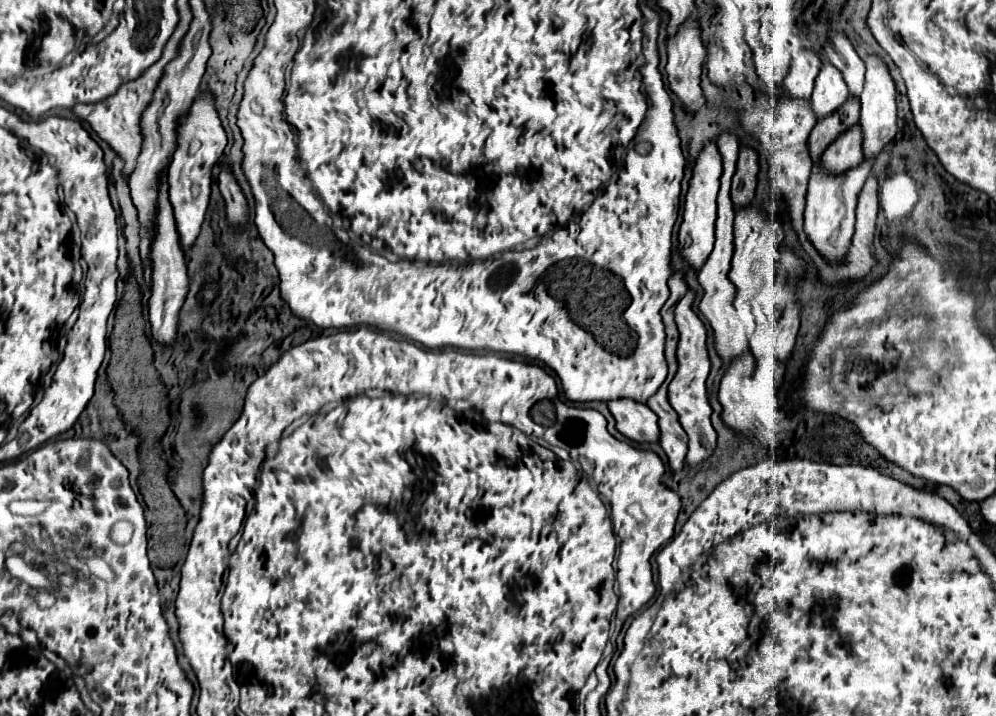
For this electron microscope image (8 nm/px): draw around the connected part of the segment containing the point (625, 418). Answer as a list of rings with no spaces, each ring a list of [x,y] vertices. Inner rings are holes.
[[[608,402],[612,416],[616,418],[616,428],[630,440],[638,444],[658,444],[660,442],[660,428],[658,416],[640,402]]]

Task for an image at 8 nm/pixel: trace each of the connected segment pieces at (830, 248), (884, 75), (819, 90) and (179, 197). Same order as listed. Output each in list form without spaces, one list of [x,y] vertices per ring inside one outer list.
[[[864,160],[860,164],[860,170],[852,170],[852,174],[844,174],[844,178],[820,178],[816,174],[816,166],[820,166],[820,162],[816,162],[812,166],[812,176],[810,176],[810,186],[808,186],[808,196],[806,196],[806,212],[804,212],[804,232],[808,236],[808,240],[814,244],[814,248],[832,264],[844,264],[844,258],[848,254],[848,248],[852,244],[852,234],[854,234],[854,210],[856,210],[856,202],[858,202],[858,194],[866,182],[866,178],[870,176],[872,170],[872,162]]]
[[[876,56],[866,58],[866,84],[864,92],[860,96],[862,102],[862,114],[860,114],[860,130],[862,130],[862,152],[864,158],[876,160],[882,148],[892,142],[896,136],[896,100],[894,100],[894,82],[884,62],[880,62]]]
[[[824,64],[820,68],[820,74],[816,76],[810,100],[816,120],[824,120],[830,114],[834,114],[846,100],[848,100],[848,88],[840,78],[840,70],[836,70],[832,64]]]
[[[200,94],[196,102],[192,104],[192,110],[188,112],[188,118],[180,122],[178,148],[168,168],[168,200],[174,210],[176,232],[180,236],[180,246],[184,252],[188,252],[194,246],[200,234],[200,226],[202,226],[202,220],[208,208],[208,198],[210,198],[212,166],[222,156],[224,146],[226,146],[226,134],[220,124],[218,112],[214,108],[214,96]]]

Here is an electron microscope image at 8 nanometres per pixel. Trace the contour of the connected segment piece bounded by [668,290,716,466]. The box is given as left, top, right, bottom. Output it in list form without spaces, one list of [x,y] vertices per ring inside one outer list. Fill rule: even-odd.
[[[690,290],[674,310],[676,324],[680,330],[680,342],[678,342],[678,372],[668,386],[668,400],[670,400],[670,406],[678,412],[680,424],[684,426],[684,430],[690,438],[686,462],[690,466],[696,466],[702,460],[710,458],[712,452],[716,450],[716,430],[710,422],[712,406],[708,402],[708,390],[706,390],[706,378],[710,372],[710,358],[708,358],[708,350],[706,350],[706,330],[704,330],[702,320],[698,318],[698,314],[692,312],[692,302],[694,302],[694,292]]]

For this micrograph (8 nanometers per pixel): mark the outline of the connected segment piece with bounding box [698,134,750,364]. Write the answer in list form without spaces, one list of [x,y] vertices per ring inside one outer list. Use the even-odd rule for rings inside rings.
[[[722,134],[718,138],[718,150],[722,156],[722,178],[720,178],[720,194],[718,194],[718,220],[716,220],[716,242],[714,242],[714,250],[708,256],[708,262],[704,264],[704,270],[700,270],[698,274],[698,282],[704,288],[704,296],[698,304],[698,310],[702,314],[702,318],[712,326],[714,330],[714,348],[718,352],[718,356],[730,364],[736,358],[740,358],[742,354],[746,354],[750,350],[748,346],[748,332],[746,326],[742,326],[742,322],[738,320],[738,314],[732,306],[732,298],[736,294],[736,286],[732,286],[730,278],[728,278],[728,270],[730,270],[730,260],[732,260],[732,252],[734,252],[734,236],[732,236],[732,222],[734,222],[734,206],[730,200],[730,182],[732,182],[732,174],[736,170],[736,160],[738,160],[738,138],[732,134]]]

